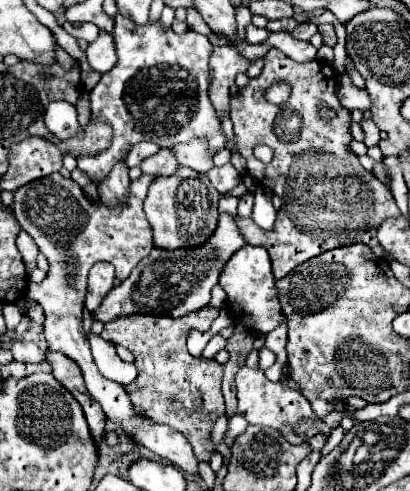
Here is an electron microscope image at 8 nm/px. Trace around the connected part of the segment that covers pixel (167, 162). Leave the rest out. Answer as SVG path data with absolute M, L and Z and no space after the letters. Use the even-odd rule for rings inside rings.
M160 149L156 155L142 161L140 169L144 173L154 173L154 175L174 175L180 169L180 163L172 149Z

